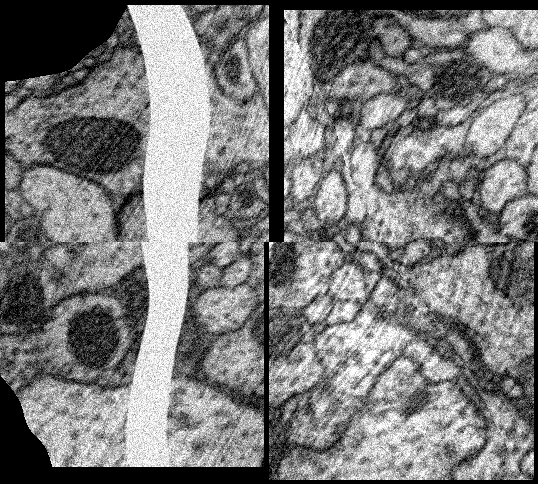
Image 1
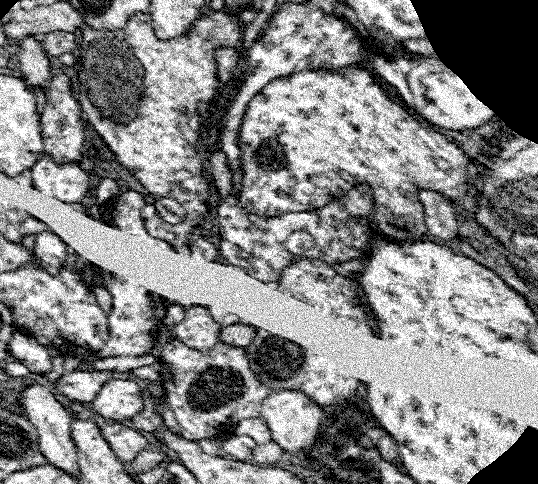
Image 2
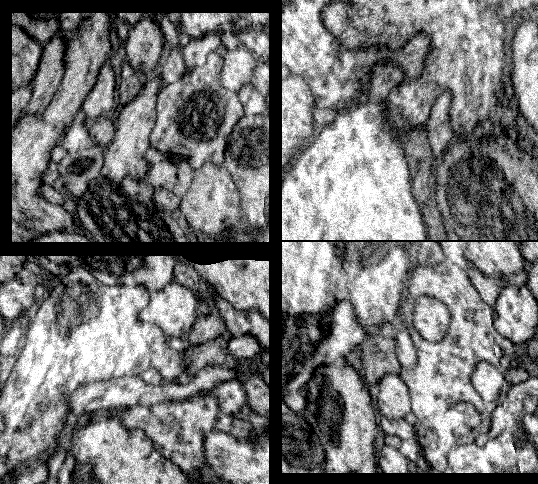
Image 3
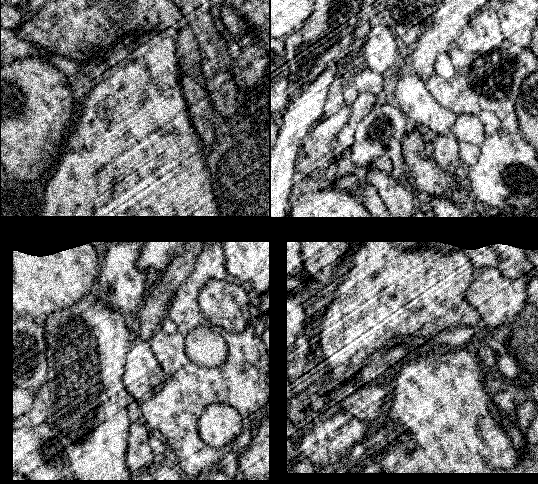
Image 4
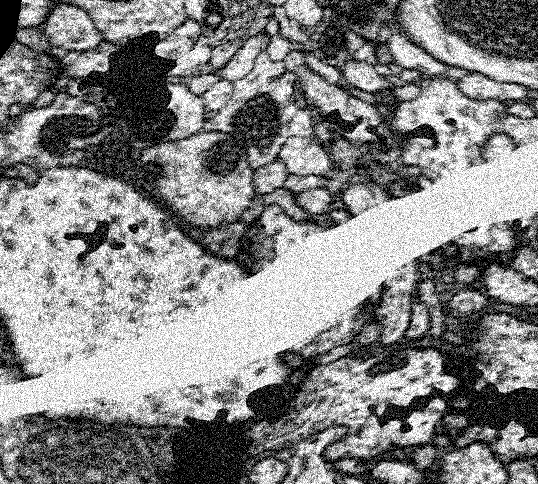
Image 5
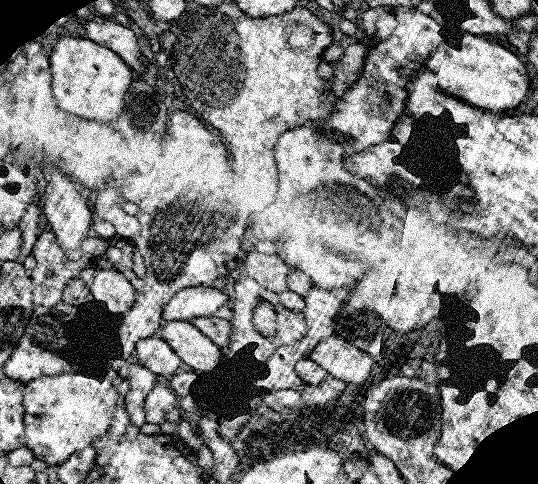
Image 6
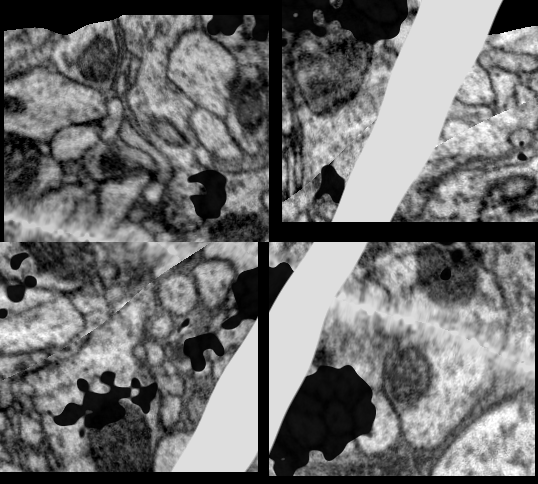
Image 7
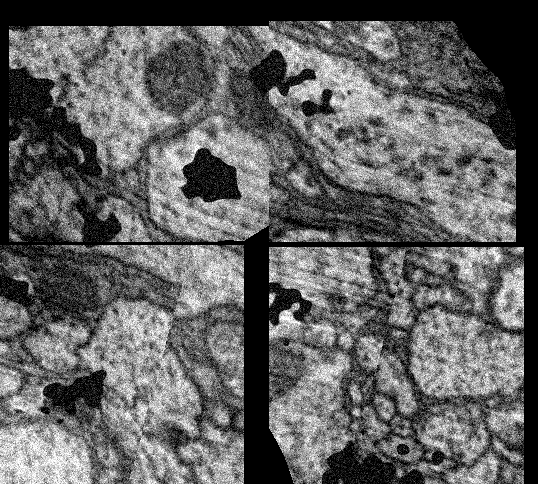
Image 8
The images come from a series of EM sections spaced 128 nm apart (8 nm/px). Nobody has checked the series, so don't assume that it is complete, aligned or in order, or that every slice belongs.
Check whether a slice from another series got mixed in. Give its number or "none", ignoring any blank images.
8

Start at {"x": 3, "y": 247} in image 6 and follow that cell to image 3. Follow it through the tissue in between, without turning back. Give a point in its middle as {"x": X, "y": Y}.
{"x": 375, "y": 297}

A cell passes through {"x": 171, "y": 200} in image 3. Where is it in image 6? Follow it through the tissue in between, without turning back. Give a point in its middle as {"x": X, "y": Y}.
{"x": 319, "y": 394}

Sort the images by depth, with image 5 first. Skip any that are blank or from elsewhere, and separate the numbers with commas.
5, 4, 3, 2, 1, 7, 6

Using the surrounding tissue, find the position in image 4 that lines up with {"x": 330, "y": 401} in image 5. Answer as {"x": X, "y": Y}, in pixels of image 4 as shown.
{"x": 441, "y": 462}

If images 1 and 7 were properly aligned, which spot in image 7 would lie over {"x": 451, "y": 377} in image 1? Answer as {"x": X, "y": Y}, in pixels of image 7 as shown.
{"x": 467, "y": 185}

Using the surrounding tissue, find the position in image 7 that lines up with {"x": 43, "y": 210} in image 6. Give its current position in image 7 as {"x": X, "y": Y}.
{"x": 115, "y": 143}

